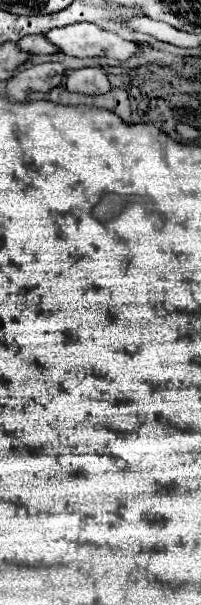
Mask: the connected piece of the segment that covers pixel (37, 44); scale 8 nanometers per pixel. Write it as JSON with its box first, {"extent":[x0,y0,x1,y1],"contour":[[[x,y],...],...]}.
{"extent":[18,35,60,55],"contour":[[[28,35],[24,39],[18,41],[18,45],[34,55],[54,55],[54,53],[60,53],[60,49],[56,49],[54,43],[48,43],[44,41],[42,35]]]}

